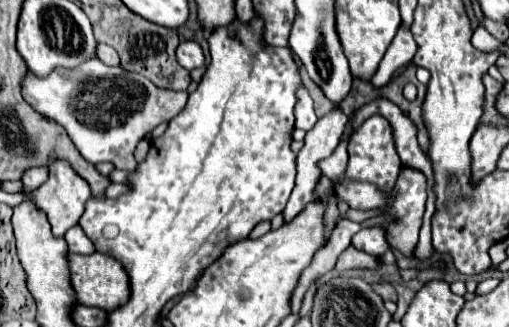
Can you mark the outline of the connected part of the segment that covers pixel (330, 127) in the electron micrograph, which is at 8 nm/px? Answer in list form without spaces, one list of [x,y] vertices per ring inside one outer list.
[[[334,108],[334,112],[328,112],[326,116],[322,116],[322,118],[316,122],[316,126],[314,126],[310,132],[306,132],[304,148],[300,150],[300,154],[298,154],[298,158],[296,158],[296,170],[298,170],[298,174],[296,174],[296,186],[294,186],[292,196],[290,196],[290,200],[288,200],[288,204],[286,204],[284,212],[282,212],[284,222],[290,222],[292,218],[296,218],[296,214],[300,214],[300,210],[304,210],[304,206],[306,206],[308,202],[314,202],[314,200],[316,200],[314,188],[316,188],[318,180],[322,178],[320,168],[318,168],[318,162],[324,160],[324,158],[328,158],[328,154],[332,154],[332,150],[336,150],[336,146],[338,146],[338,142],[340,142],[340,136],[342,136],[342,132],[344,132],[346,120],[348,120],[348,118],[342,114],[342,110],[340,110],[340,108]]]

